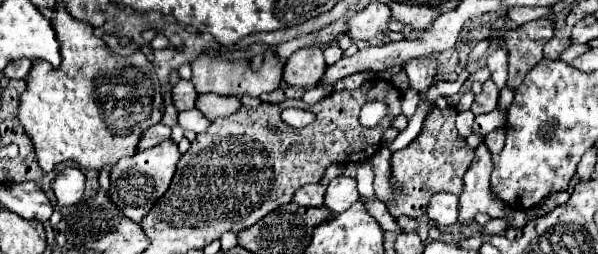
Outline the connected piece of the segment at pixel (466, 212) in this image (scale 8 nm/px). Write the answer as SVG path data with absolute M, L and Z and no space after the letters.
M484 142L474 150L474 160L464 174L464 192L460 194L460 216L458 222L466 224L474 220L478 212L486 212L490 218L502 218L506 214L506 204L492 194L490 174L492 174L492 154Z

